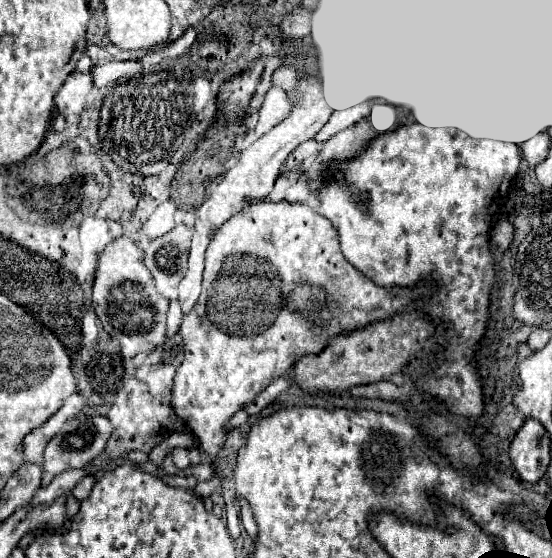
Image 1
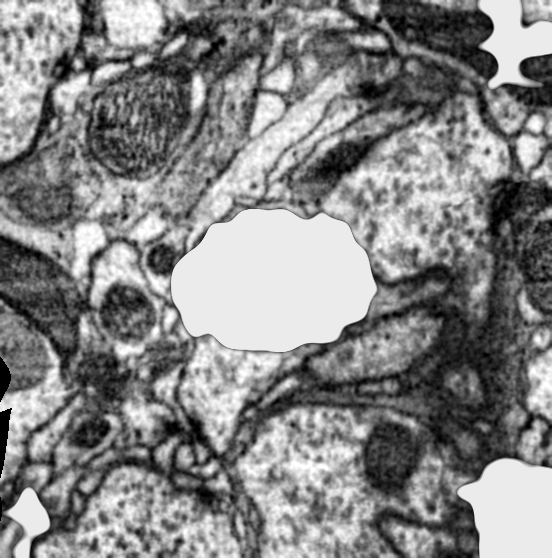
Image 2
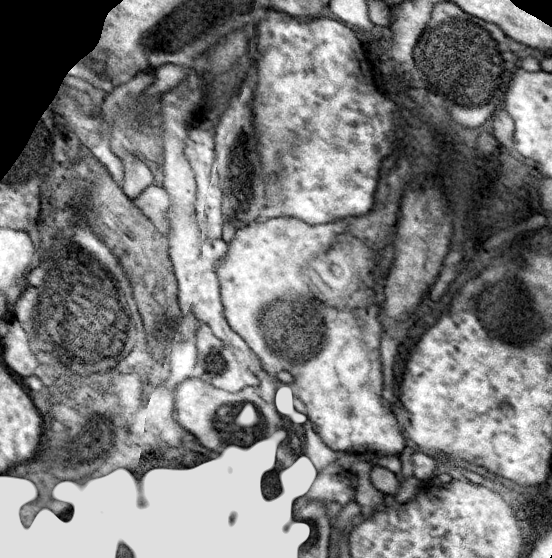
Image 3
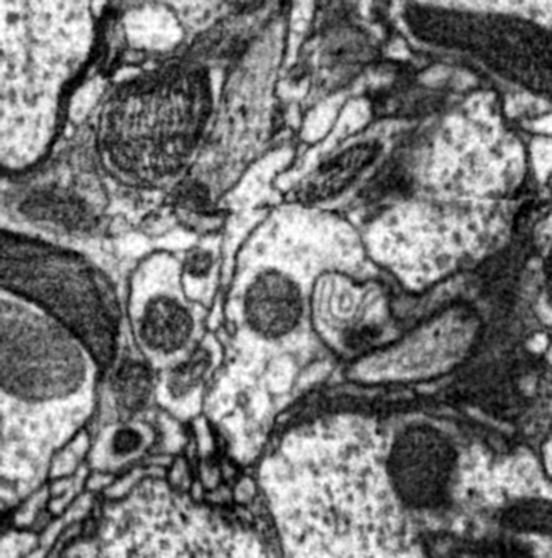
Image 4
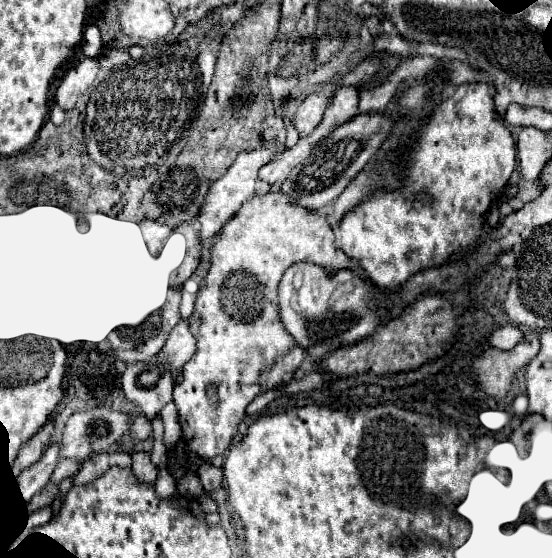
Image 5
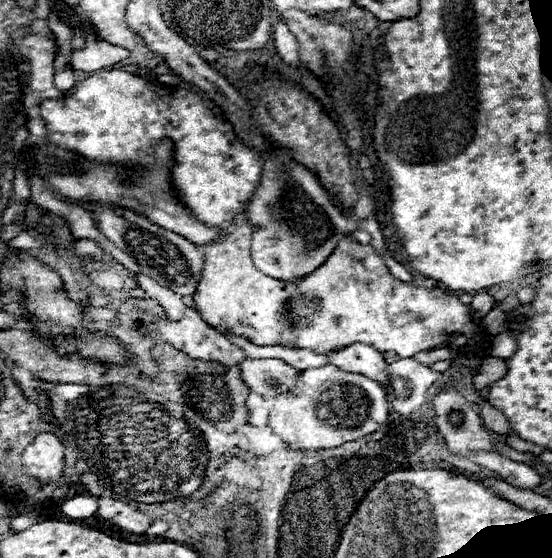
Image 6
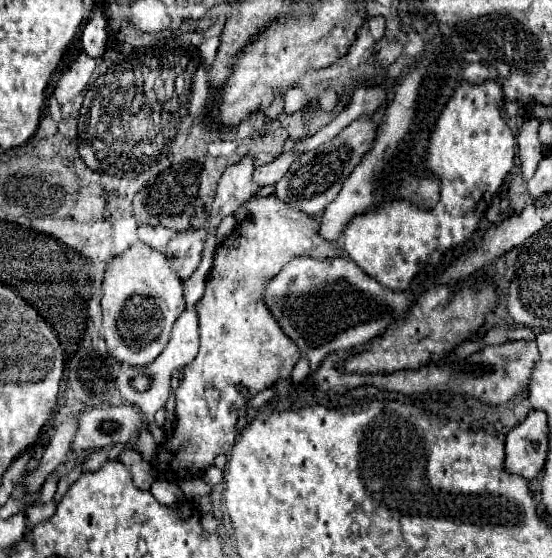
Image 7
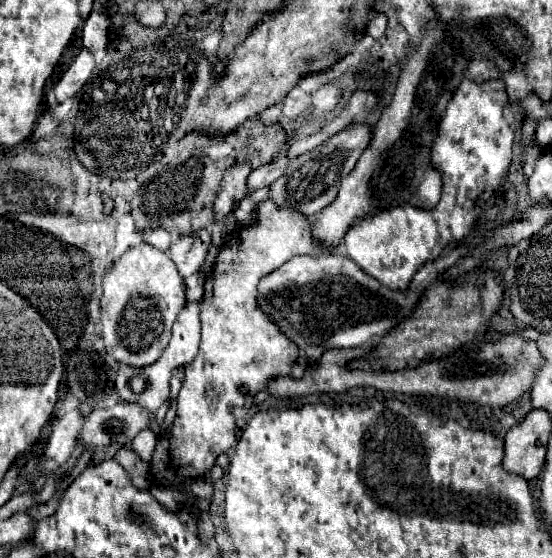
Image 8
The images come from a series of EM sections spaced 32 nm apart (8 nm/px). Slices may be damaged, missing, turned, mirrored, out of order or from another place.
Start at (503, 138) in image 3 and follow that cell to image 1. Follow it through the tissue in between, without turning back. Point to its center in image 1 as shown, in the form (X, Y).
(540, 338)

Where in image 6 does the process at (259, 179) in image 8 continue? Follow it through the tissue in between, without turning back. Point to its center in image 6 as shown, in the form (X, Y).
(173, 304)

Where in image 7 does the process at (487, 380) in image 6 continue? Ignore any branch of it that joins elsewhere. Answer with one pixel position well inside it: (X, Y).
(144, 475)

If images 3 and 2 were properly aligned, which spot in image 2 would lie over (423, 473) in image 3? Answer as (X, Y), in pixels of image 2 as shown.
(213, 486)

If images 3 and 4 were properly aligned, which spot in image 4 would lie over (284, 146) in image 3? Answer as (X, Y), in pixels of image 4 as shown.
(395, 187)

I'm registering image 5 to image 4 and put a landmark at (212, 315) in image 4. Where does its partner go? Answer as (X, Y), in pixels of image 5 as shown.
(182, 306)

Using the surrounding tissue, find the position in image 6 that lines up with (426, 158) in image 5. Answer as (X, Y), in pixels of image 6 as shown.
(127, 156)

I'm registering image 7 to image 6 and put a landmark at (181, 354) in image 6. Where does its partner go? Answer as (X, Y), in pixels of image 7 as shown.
(222, 171)

